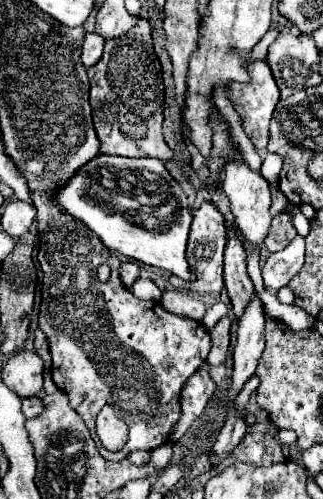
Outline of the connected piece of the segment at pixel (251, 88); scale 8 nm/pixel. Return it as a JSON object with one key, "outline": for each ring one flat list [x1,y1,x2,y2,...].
{"outline":[[249,61,251,83,231,85,229,99,243,115,243,129,257,149,265,149,269,141,269,121,279,101,279,89,271,77,267,61]]}

